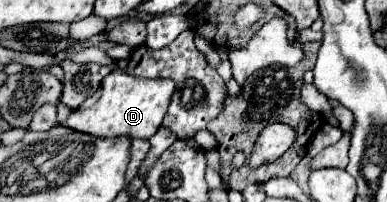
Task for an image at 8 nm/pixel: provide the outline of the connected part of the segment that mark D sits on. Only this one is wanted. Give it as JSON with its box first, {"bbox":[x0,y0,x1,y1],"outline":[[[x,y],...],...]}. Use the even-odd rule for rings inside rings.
{"bbox":[62,69,174,139],"outline":[[[114,69],[102,83],[102,97],[90,109],[76,109],[62,121],[64,127],[82,131],[94,137],[128,137],[150,139],[162,125],[162,117],[170,105],[174,83],[172,79],[136,79]]]}

